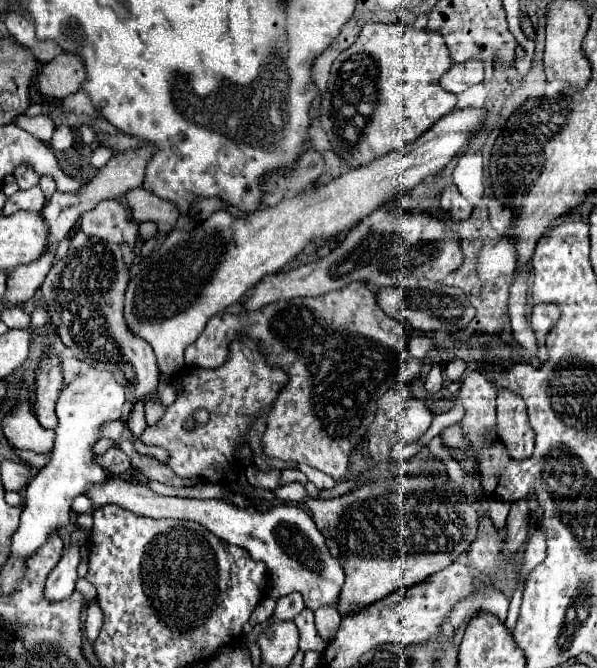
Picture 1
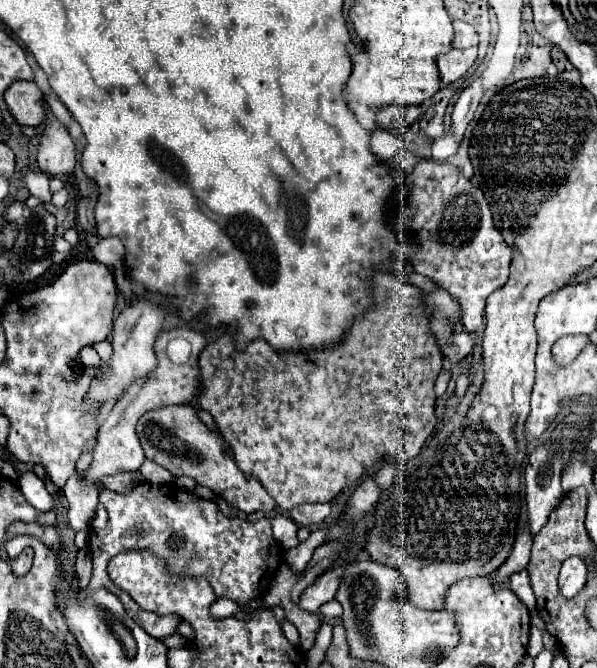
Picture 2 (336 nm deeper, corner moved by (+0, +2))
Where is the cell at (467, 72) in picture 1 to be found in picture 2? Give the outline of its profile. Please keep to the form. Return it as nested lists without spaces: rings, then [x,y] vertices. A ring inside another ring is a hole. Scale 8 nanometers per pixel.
[[[477,48],[451,50],[447,54],[437,56],[437,66],[439,66],[441,80],[445,84],[449,84],[449,82],[455,82],[455,80],[463,78],[465,72],[475,64],[475,58],[477,58]]]

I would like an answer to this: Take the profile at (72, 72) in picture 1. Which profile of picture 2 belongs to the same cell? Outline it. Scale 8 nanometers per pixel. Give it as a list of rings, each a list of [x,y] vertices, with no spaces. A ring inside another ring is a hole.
[[[33,80],[13,82],[5,92],[5,102],[21,126],[43,124],[47,102],[45,102],[43,90]]]

